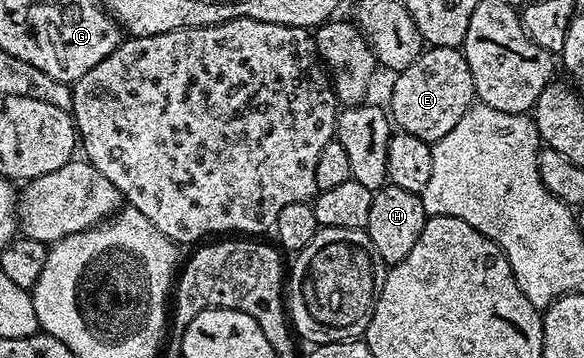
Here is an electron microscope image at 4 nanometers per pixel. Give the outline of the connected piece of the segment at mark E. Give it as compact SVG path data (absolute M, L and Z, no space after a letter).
M434 46L419 54L414 64L399 71L394 84L390 118L403 133L434 144L442 140L442 136L446 136L458 120L462 120L475 98L474 80L470 76L470 64L466 64L463 49Z

